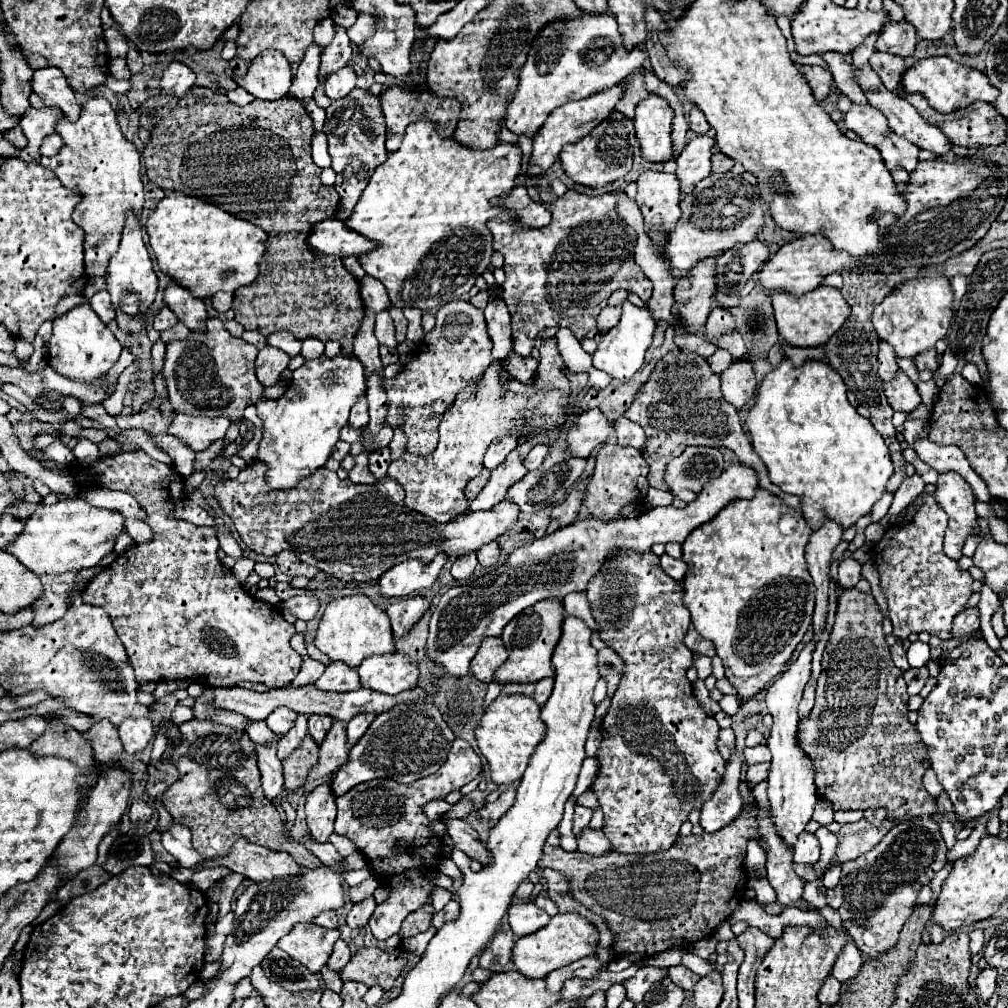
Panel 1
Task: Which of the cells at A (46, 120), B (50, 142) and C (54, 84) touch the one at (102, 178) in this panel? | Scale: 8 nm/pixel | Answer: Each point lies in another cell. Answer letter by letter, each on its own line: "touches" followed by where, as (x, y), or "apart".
A: touches (56, 123)
B: touches (61, 149)
C: touches (76, 118)

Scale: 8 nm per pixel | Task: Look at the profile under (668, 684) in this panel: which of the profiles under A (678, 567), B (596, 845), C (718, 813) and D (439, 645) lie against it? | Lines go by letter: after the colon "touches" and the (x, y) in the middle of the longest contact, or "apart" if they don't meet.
A: touches (667, 573)
B: touches (608, 838)
C: touches (717, 785)
D: touches (607, 559)

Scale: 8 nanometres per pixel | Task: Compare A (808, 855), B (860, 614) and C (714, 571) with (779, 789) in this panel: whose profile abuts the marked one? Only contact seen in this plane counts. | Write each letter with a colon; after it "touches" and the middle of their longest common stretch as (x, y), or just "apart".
A: touches (798, 836)
B: touches (807, 758)
C: touches (778, 674)

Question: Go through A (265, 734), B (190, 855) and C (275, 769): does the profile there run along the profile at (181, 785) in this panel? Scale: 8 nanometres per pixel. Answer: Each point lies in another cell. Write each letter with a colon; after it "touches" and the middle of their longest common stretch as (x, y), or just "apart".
A: touches (250, 737)
B: touches (191, 839)
C: touches (260, 776)

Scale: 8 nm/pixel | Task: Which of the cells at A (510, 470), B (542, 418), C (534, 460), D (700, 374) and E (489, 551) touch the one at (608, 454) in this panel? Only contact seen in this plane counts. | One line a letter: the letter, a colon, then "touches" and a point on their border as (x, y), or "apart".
A: apart
B: apart
C: apart
D: touches (648, 466)
E: apart

